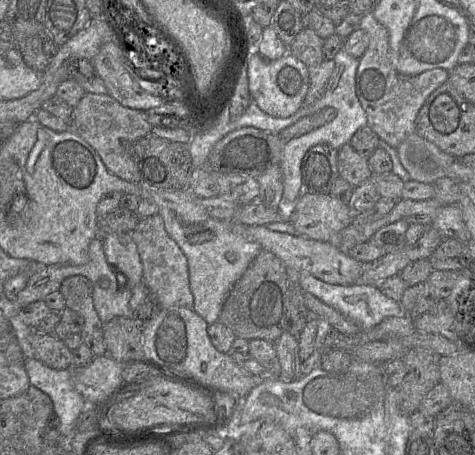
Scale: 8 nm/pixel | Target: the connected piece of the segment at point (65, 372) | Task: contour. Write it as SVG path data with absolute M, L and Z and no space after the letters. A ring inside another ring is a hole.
M36 358L25 359L25 368L31 385L51 398L62 436L74 434L75 421L87 402L73 383L71 369L53 369Z

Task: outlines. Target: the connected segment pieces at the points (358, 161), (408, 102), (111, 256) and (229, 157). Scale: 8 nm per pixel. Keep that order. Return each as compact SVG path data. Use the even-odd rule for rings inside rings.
M350 143L344 144L337 152L339 175L354 187L373 177L368 158L359 154Z
M372 11L361 15L360 28L368 35L369 45L359 58L355 91L366 112L367 125L387 142L397 148L414 133L415 120L429 95L448 80L449 71L441 68L426 70L418 75L405 75L392 65L389 51L388 30L378 22Z
M109 233L102 236L103 250L107 262L116 269L116 276L119 286L129 283L129 288L143 282L143 267L140 260L137 246L129 233Z
M241 127L226 134L214 144L207 158L207 167L228 174L246 174L258 178L271 167L280 167L284 140L279 134L255 127Z

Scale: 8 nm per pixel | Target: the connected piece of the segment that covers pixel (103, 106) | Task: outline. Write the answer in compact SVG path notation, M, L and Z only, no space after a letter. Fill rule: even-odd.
M88 93L73 108L70 130L84 139L100 156L107 170L119 178L140 183L136 164L129 155L129 147L151 132L152 125L145 119L143 111L121 105L108 93Z

